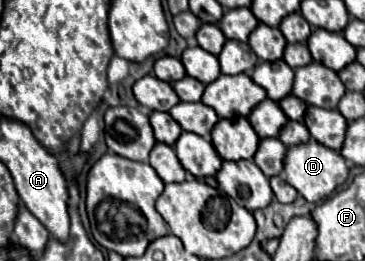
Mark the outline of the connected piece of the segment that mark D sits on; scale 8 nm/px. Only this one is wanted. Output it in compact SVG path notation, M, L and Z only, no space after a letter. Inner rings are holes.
M313 138L303 142L303 144L297 144L297 146L289 146L287 148L287 154L285 154L285 166L283 166L283 174L285 174L285 180L307 200L307 202L321 202L323 198L331 196L331 192L341 186L347 176L349 176L349 168L345 164L345 158L327 148L327 146L321 146L319 142L315 142Z

